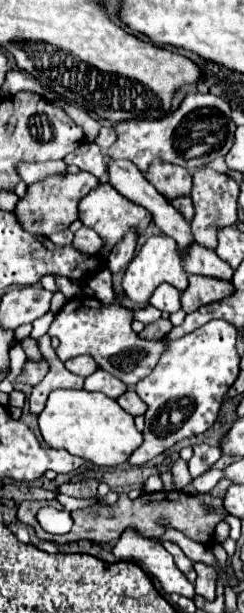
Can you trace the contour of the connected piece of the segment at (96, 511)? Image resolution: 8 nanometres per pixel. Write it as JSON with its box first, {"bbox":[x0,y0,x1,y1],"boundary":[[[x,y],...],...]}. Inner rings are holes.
{"bbox":[17,492,225,546],"boundary":[[[153,492],[153,494],[141,494],[139,498],[135,500],[129,500],[127,494],[121,494],[119,500],[111,506],[103,506],[103,504],[93,504],[93,506],[87,506],[87,508],[81,508],[81,510],[73,510],[73,530],[67,532],[65,536],[55,536],[55,534],[49,534],[45,532],[39,522],[37,522],[37,512],[39,508],[43,506],[53,506],[53,508],[63,508],[57,500],[41,500],[41,502],[31,502],[31,500],[25,500],[19,504],[17,508],[17,520],[23,522],[23,524],[29,524],[35,528],[37,536],[41,540],[51,540],[55,544],[67,544],[67,542],[75,542],[75,540],[91,540],[91,542],[111,542],[111,540],[117,540],[121,536],[121,532],[127,528],[127,526],[133,526],[137,528],[143,536],[149,536],[149,538],[161,538],[165,534],[165,530],[159,530],[159,520],[167,520],[171,528],[175,530],[181,530],[187,538],[195,540],[195,542],[201,542],[205,546],[211,546],[213,544],[213,534],[215,534],[215,526],[223,520],[225,516],[225,510],[223,510],[223,500],[221,498],[215,498],[211,494],[199,494],[199,496],[191,496],[191,494],[185,494],[185,492]],[[205,504],[211,504],[215,508],[215,512],[207,512],[205,510]]]}

